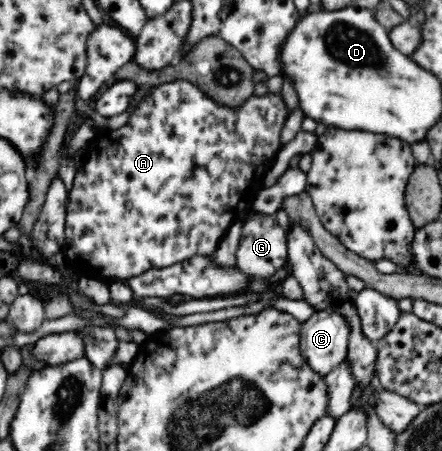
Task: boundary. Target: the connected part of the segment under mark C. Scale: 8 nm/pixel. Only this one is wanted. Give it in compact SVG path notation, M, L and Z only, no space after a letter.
M321 310L301 322L299 350L312 371L327 376L346 359L349 324L337 312Z

